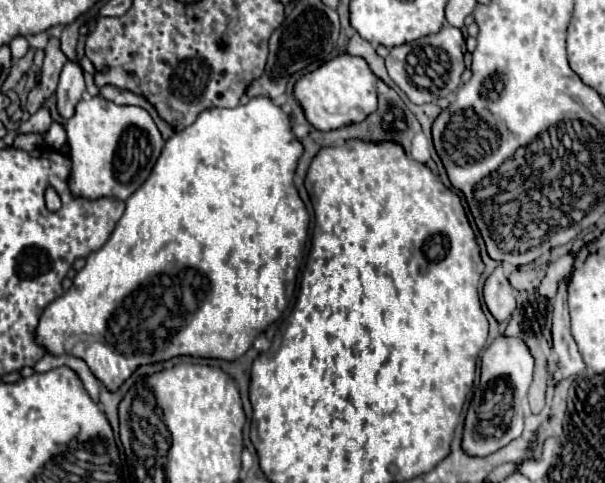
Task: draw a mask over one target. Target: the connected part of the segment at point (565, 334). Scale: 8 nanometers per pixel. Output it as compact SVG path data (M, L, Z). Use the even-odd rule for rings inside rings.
M556 321L552 329L552 339L554 339L554 351L558 355L558 361L562 365L562 371L556 371L554 379L562 381L570 375L576 375L586 369L584 359L576 347L576 341L570 333L570 323L568 321Z

